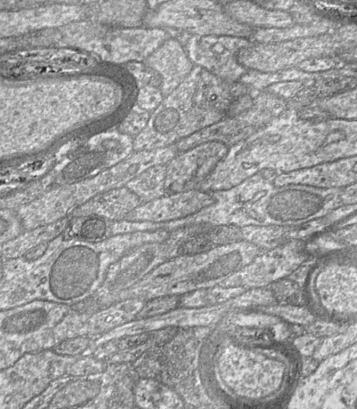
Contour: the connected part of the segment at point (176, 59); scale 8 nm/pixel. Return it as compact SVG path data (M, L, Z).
M171 37L152 52L143 63L161 76L160 90L164 96L171 94L194 66L184 47Z

